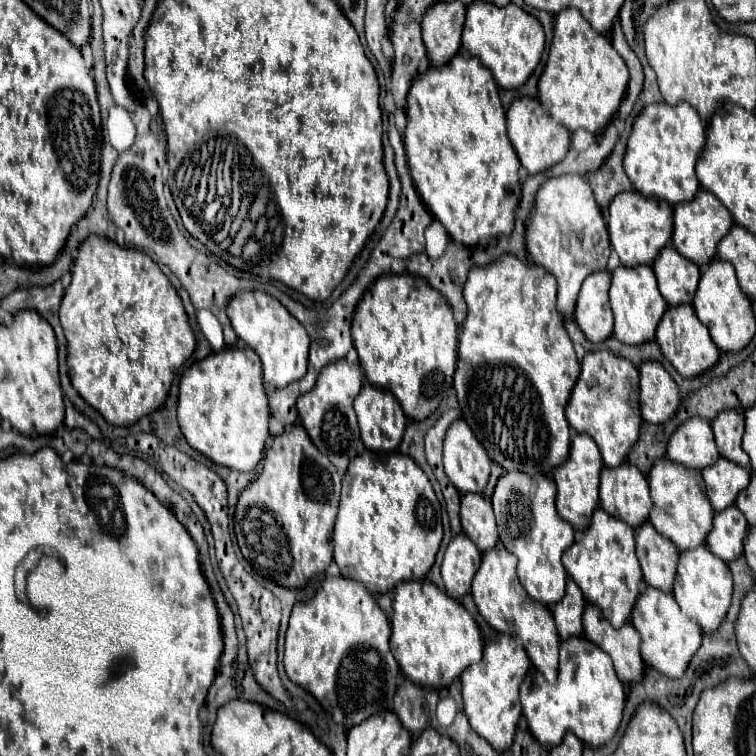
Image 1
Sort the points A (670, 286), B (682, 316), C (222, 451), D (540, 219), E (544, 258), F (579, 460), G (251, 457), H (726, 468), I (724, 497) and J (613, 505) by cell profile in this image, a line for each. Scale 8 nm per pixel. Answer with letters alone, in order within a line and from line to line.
A
B
C G
D E
F
H I
J

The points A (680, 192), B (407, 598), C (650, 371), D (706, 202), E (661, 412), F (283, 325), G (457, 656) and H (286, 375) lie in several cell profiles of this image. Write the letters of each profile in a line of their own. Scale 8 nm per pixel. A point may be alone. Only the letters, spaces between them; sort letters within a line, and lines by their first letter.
A
B G
C E
D
F H

